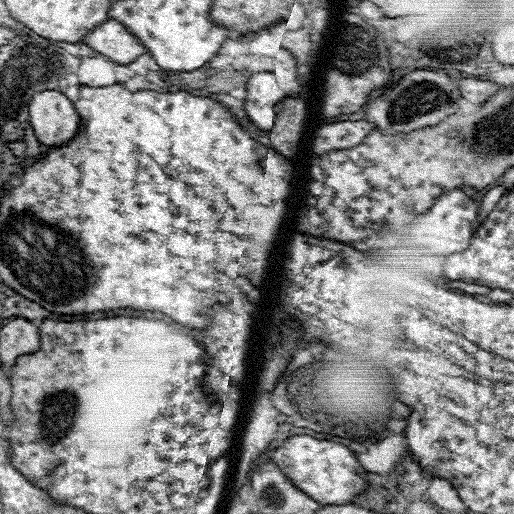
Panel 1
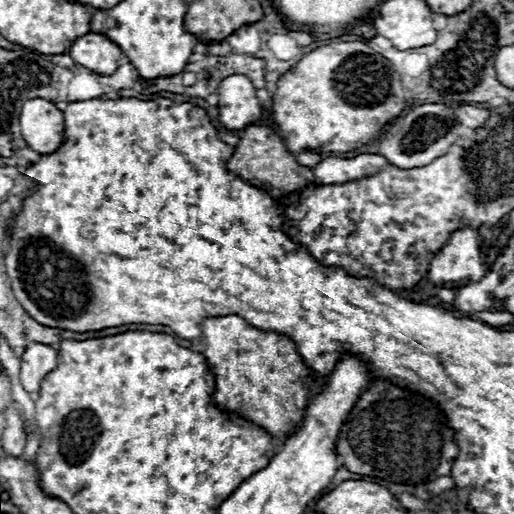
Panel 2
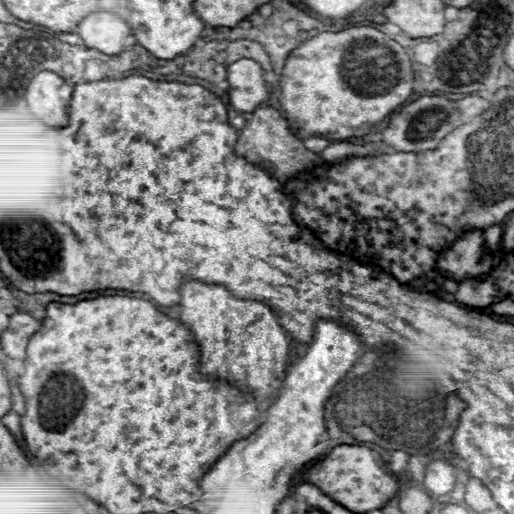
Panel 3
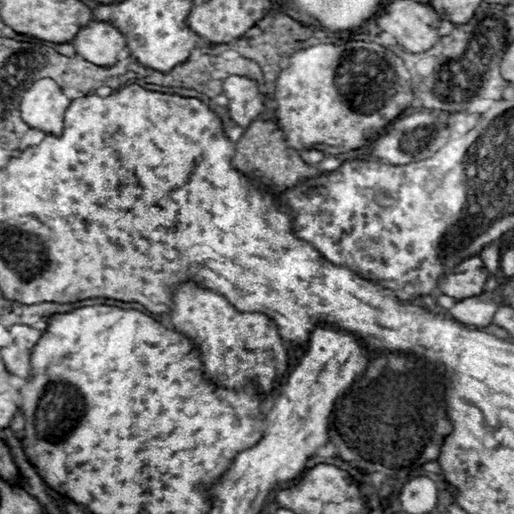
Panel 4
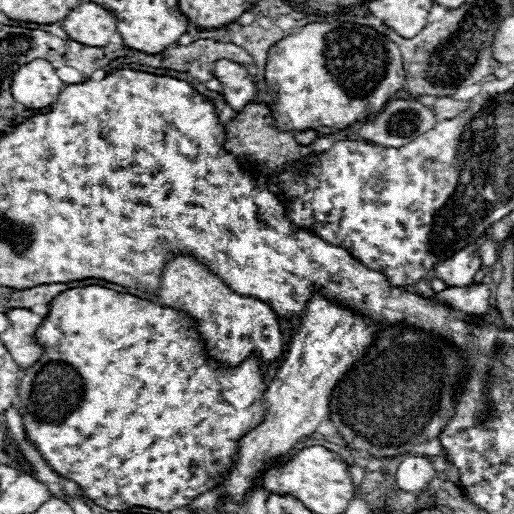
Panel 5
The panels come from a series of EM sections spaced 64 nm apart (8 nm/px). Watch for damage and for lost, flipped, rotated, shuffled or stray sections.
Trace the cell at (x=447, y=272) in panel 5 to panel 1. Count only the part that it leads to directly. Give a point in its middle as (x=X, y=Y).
(x=444, y=231)

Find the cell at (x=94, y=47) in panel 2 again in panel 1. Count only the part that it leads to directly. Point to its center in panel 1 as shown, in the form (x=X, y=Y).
(x=110, y=39)

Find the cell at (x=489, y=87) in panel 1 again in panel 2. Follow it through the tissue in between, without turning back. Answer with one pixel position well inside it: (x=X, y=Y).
(x=475, y=118)

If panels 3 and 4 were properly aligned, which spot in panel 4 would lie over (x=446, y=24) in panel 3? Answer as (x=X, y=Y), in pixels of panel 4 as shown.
(x=445, y=38)

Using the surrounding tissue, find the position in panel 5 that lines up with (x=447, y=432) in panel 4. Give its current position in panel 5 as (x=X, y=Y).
(x=442, y=414)

